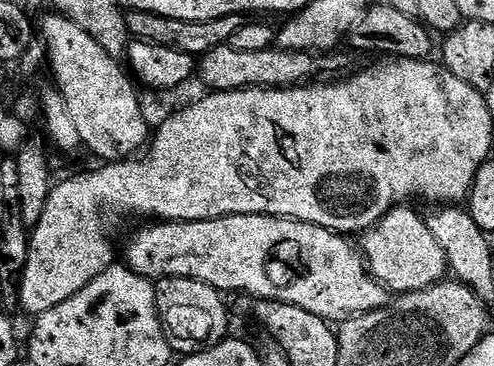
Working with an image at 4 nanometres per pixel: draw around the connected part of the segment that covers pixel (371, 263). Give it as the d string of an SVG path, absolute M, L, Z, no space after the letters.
M404 204L390 210L379 225L371 227L361 238L361 253L371 277L396 295L412 294L415 290L436 286L449 274L445 248L441 248L433 232L429 232L426 217L411 208Z

